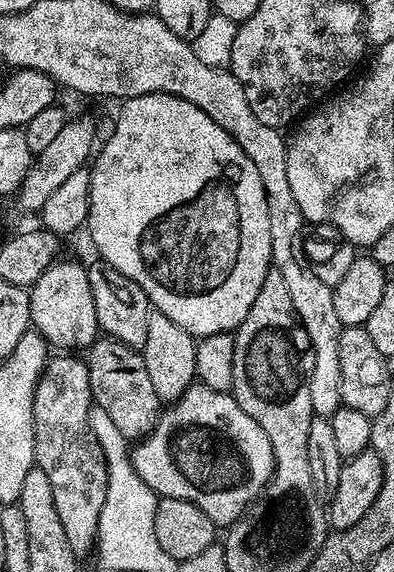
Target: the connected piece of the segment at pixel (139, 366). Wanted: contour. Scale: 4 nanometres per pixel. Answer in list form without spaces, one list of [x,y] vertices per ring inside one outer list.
[[[103,335],[88,349],[88,374],[94,395],[94,404],[120,429],[128,442],[137,442],[149,436],[160,415],[160,401],[148,379],[148,366],[141,351],[124,346],[116,338]]]

